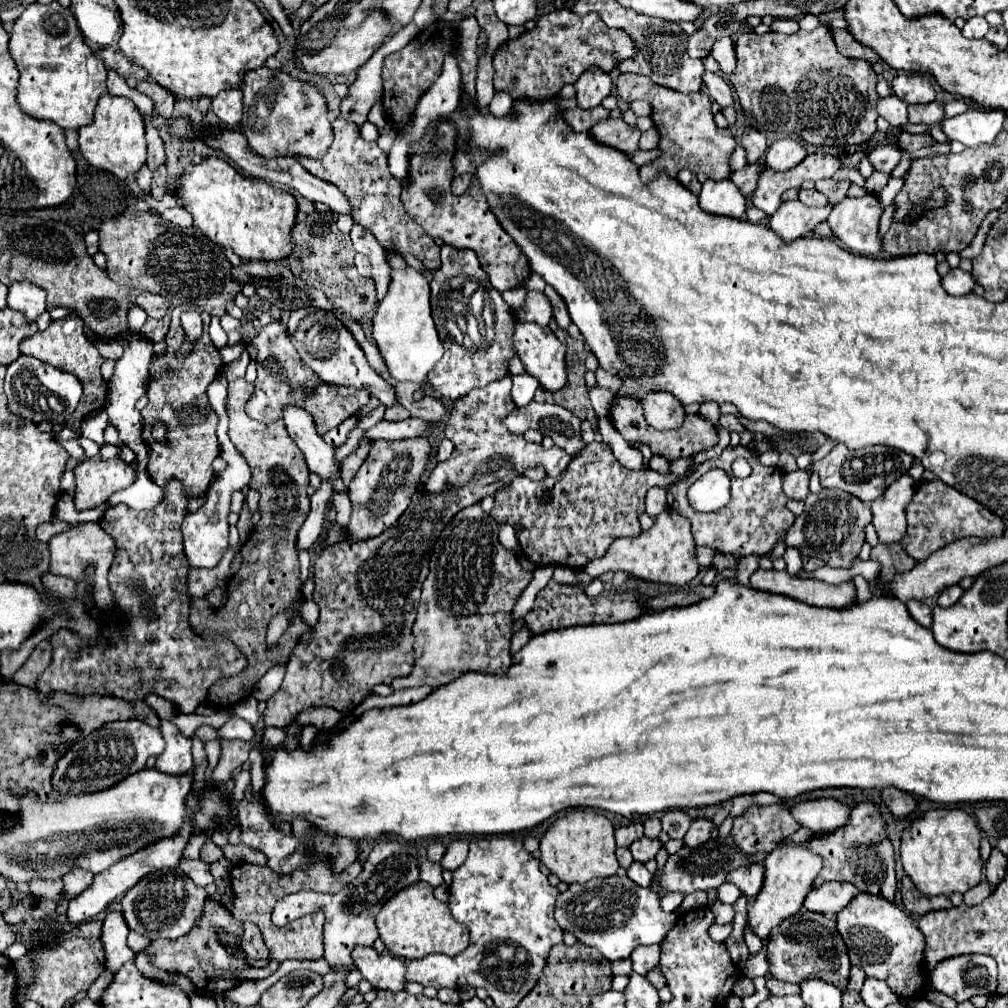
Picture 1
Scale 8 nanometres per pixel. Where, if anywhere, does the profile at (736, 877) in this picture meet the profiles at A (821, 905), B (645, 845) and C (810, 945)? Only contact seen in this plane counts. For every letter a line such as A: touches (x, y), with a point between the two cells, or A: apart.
A: apart
B: apart
C: apart

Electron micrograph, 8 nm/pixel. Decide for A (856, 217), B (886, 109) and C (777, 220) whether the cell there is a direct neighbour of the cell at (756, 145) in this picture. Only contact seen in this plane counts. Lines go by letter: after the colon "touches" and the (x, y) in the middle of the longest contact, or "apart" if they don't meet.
A: apart
B: apart
C: apart

